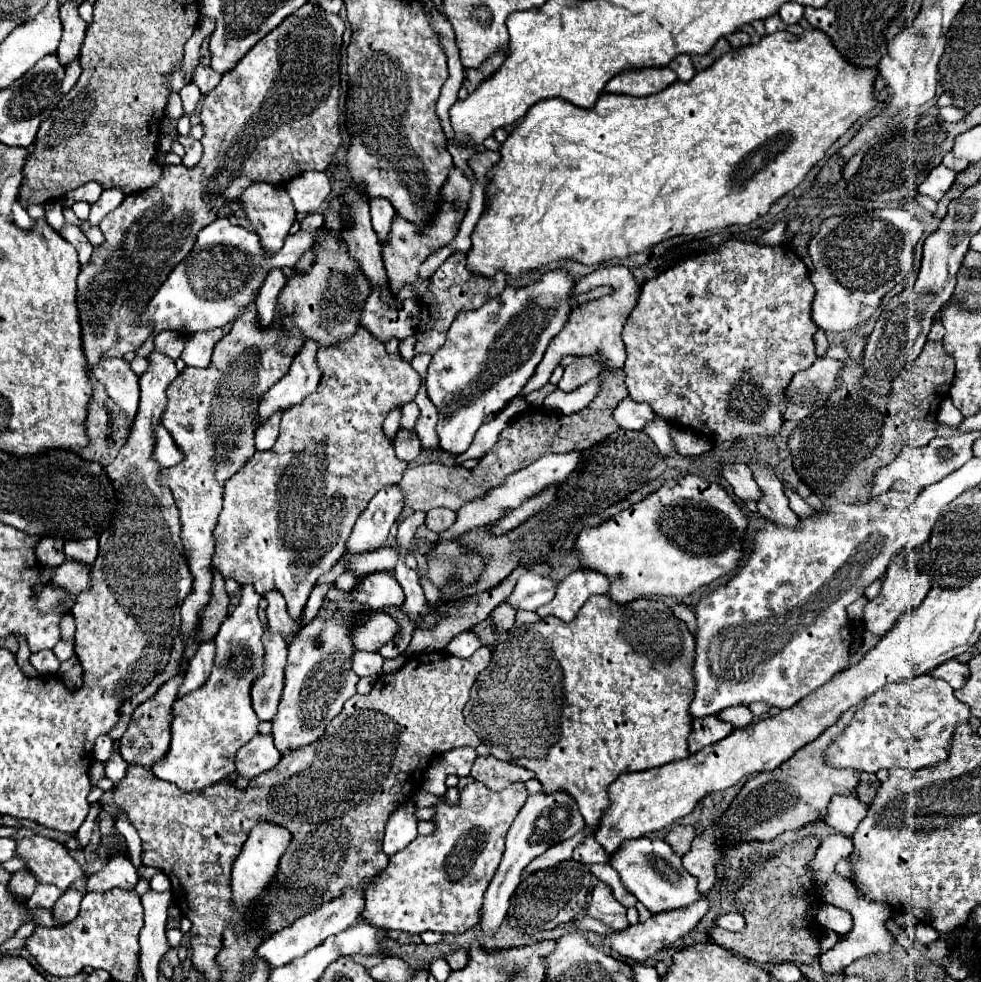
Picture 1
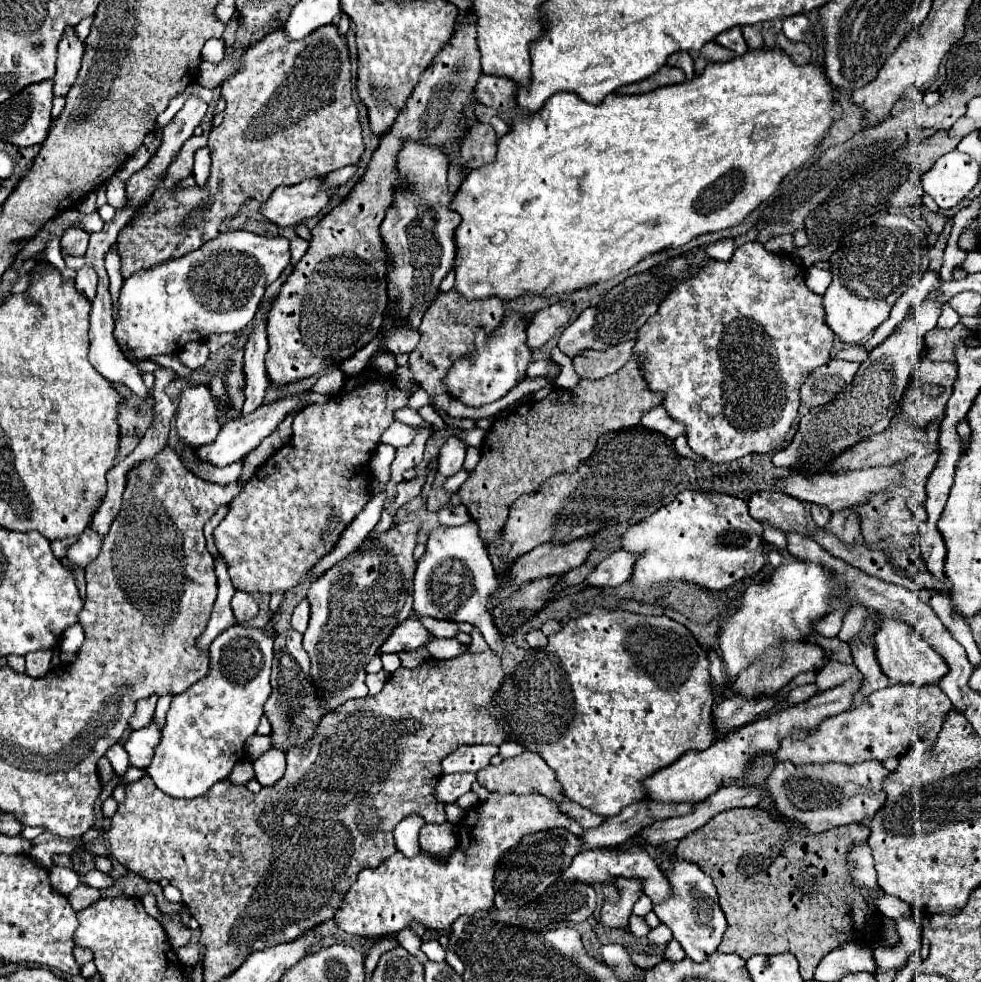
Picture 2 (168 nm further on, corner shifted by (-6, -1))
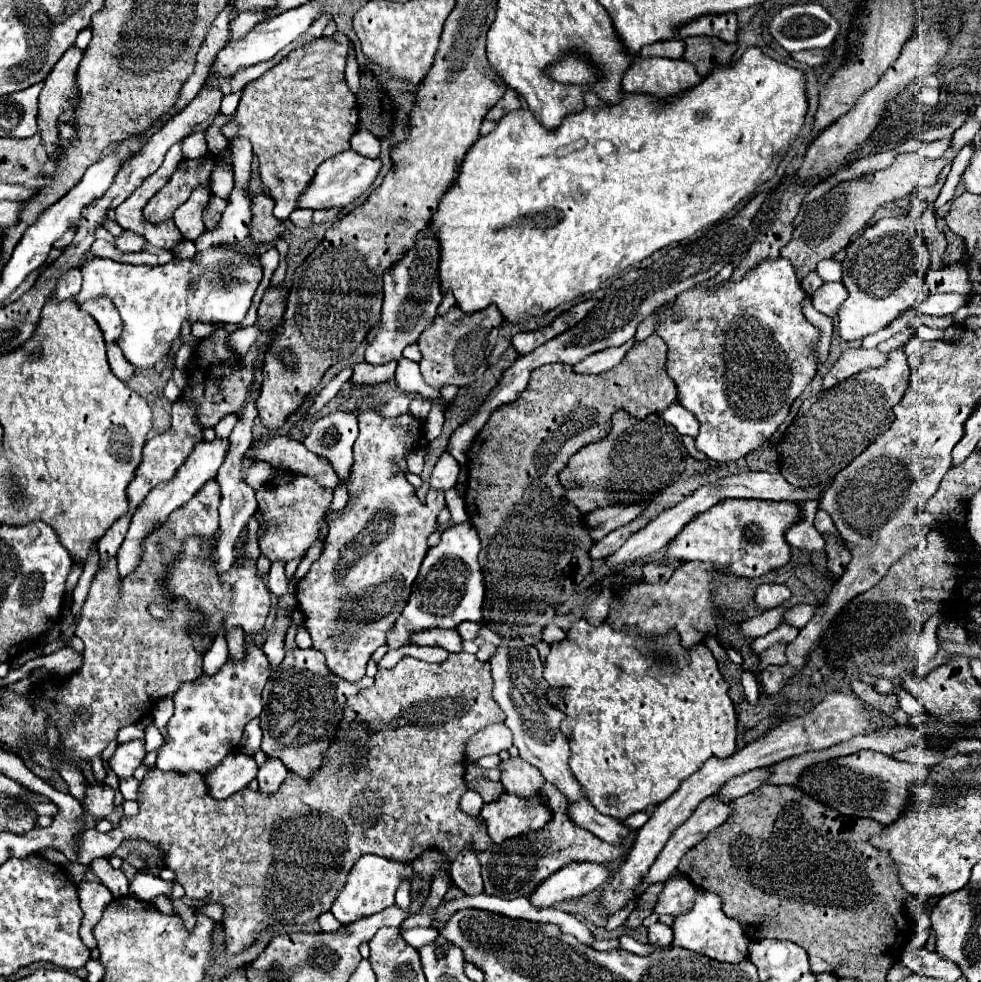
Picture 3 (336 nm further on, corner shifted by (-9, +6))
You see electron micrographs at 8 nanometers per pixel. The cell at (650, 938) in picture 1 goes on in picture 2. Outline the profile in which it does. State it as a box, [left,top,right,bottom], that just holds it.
[647,925,671,945]

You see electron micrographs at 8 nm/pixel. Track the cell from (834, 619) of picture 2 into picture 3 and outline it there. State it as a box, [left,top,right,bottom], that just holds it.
[782,604,818,630]

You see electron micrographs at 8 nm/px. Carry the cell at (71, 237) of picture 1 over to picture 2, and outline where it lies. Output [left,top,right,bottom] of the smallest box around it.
[75,265,97,301]

